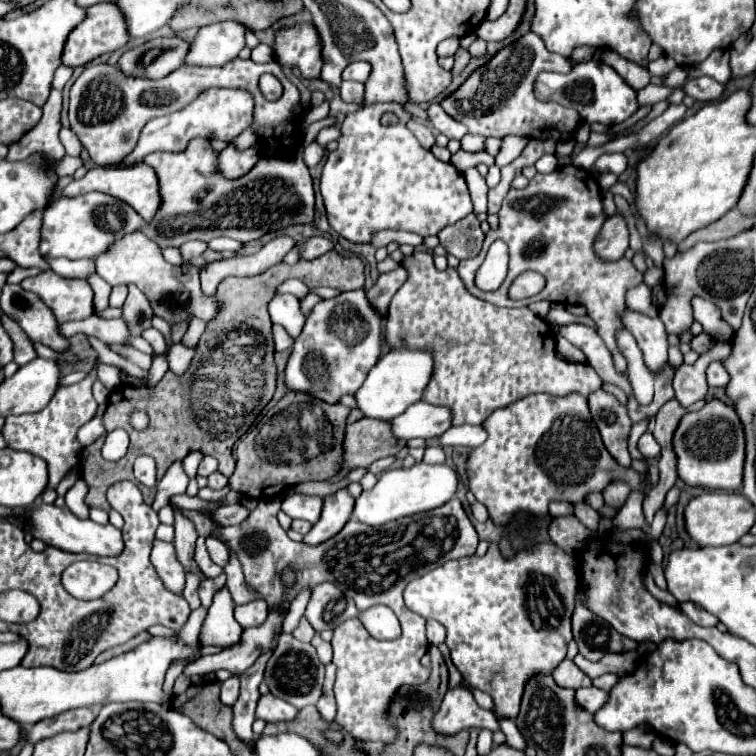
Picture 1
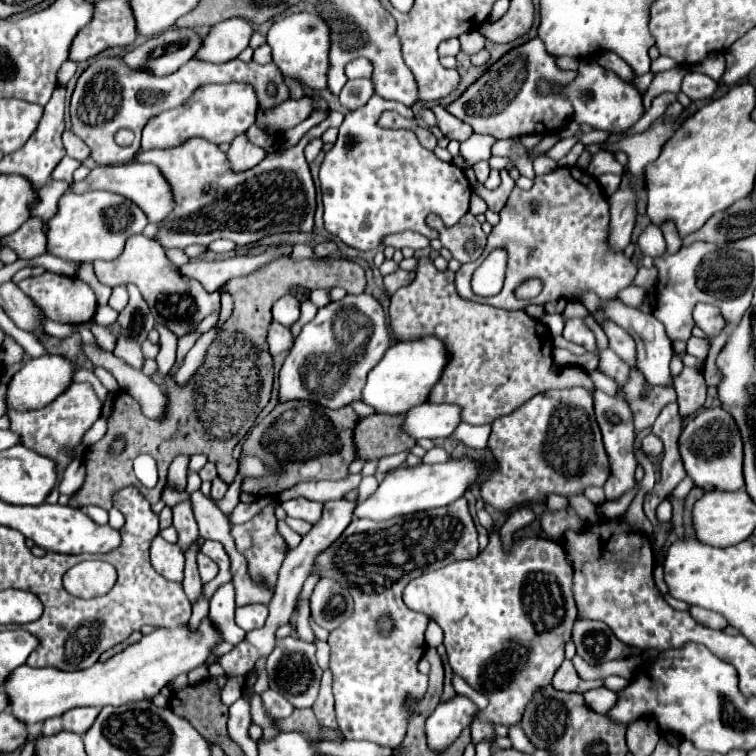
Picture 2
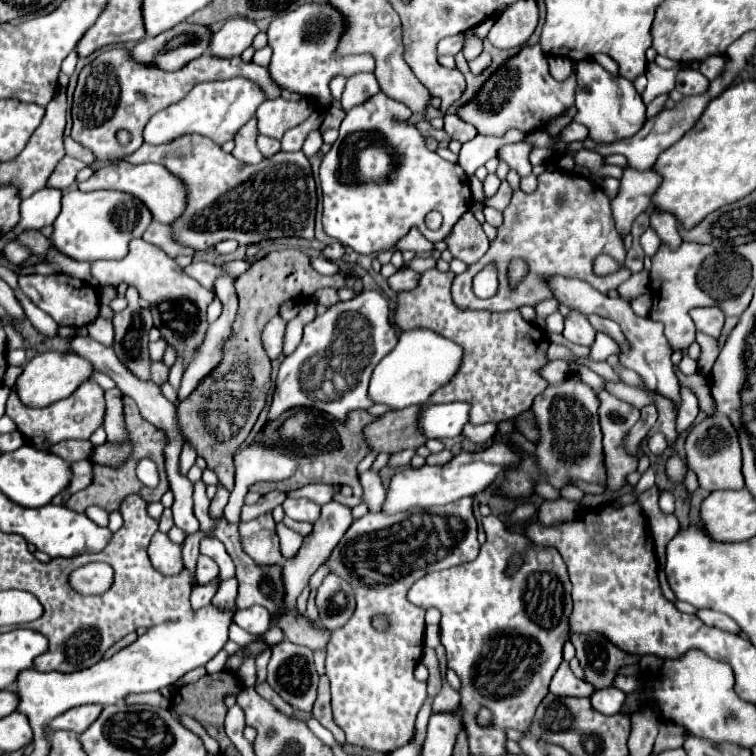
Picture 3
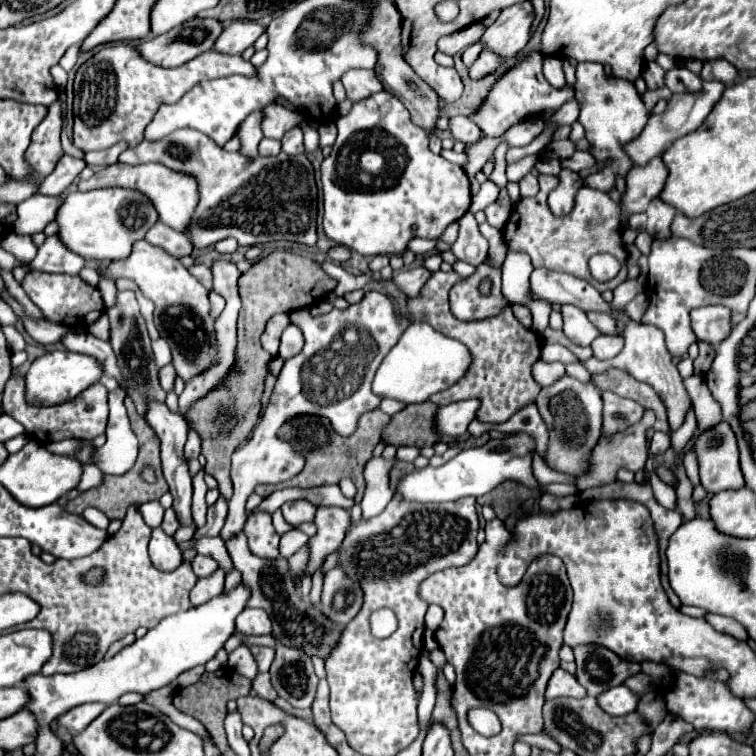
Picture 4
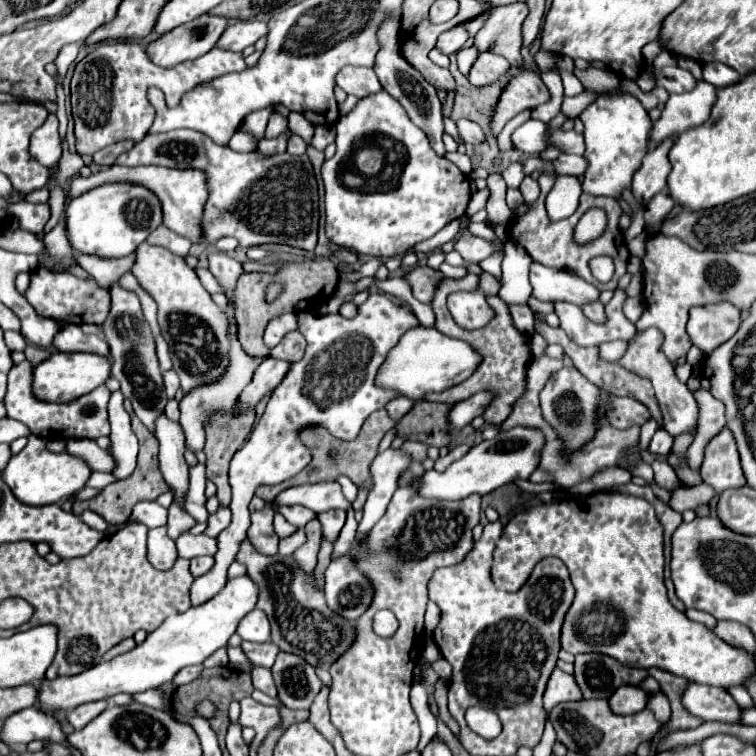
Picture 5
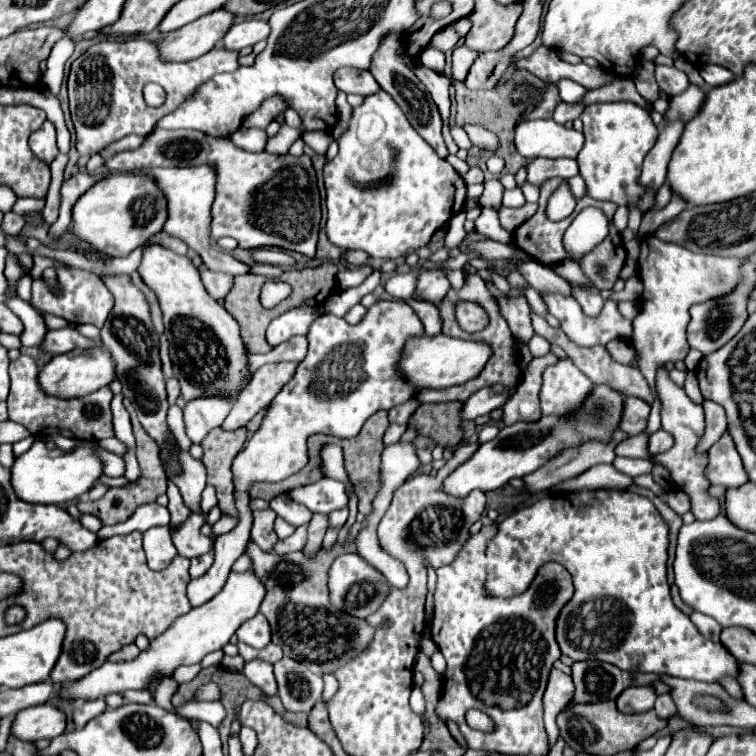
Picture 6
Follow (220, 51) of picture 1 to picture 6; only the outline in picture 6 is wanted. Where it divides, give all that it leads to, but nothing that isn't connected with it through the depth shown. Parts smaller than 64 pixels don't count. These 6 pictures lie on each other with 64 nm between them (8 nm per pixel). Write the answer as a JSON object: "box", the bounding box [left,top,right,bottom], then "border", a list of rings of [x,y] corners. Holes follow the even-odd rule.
{"box":[222,20,268,52],"border":[[[242,20],[230,26],[230,30],[226,32],[226,36],[222,38],[222,46],[226,50],[236,50],[240,52],[246,46],[254,46],[258,40],[268,38],[268,24],[264,20]]]}

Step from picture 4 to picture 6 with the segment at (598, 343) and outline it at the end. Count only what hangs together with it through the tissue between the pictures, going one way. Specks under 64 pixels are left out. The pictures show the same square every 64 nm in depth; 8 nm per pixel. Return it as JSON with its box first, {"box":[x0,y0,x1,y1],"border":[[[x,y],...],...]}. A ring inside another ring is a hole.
{"box":[606,340,634,364],"border":[[[616,340],[616,342],[608,342],[608,344],[606,344],[606,350],[610,352],[610,356],[612,356],[616,362],[622,362],[622,364],[630,364],[630,362],[632,362],[634,346],[632,346],[630,340]]]}

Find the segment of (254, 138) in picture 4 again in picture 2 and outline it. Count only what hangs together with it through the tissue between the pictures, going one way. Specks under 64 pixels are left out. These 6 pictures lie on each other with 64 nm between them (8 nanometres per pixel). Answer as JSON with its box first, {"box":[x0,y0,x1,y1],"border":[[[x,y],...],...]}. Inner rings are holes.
{"box":[226,134,266,172],"border":[[[242,134],[236,140],[232,140],[230,150],[228,150],[226,156],[228,156],[232,172],[244,172],[248,168],[254,168],[266,156],[266,150],[260,148],[260,146],[250,144],[246,140],[246,136]]]}

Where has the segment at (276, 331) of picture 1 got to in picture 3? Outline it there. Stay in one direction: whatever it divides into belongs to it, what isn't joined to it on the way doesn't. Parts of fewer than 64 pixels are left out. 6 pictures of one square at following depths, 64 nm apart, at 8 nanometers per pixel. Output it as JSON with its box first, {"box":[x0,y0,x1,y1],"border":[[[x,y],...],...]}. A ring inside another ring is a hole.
{"box":[262,316,286,360],"border":[[[274,316],[262,334],[262,344],[264,350],[268,352],[270,360],[276,360],[282,354],[282,346],[284,346],[284,330],[286,330],[286,322],[280,316]]]}

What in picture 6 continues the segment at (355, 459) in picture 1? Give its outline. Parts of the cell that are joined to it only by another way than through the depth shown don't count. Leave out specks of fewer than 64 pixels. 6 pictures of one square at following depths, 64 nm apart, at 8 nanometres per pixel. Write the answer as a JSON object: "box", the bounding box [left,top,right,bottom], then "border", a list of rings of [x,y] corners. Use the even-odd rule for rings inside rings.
{"box":[408,402,462,446],"border":[[[462,402],[444,404],[420,404],[408,420],[408,428],[414,428],[418,436],[434,440],[438,446],[458,446],[462,440],[458,412]]]}

